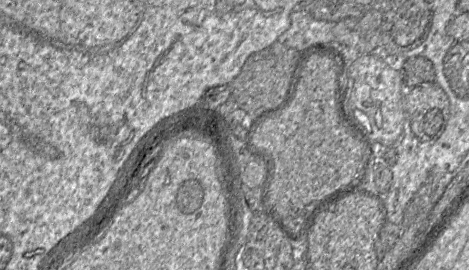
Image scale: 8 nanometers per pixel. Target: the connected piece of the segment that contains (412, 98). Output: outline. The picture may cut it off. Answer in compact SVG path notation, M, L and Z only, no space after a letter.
M424 82L405 88L404 111L412 132L422 141L436 141L444 132L450 101L436 82Z

